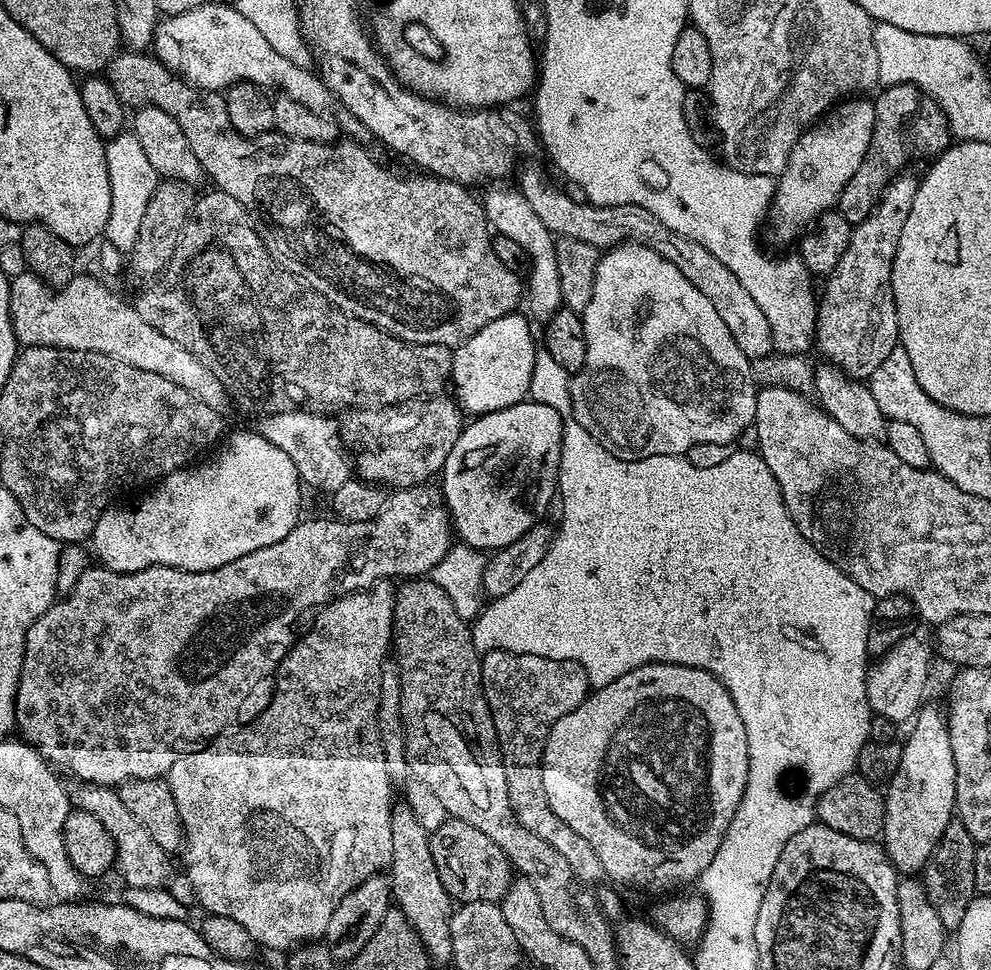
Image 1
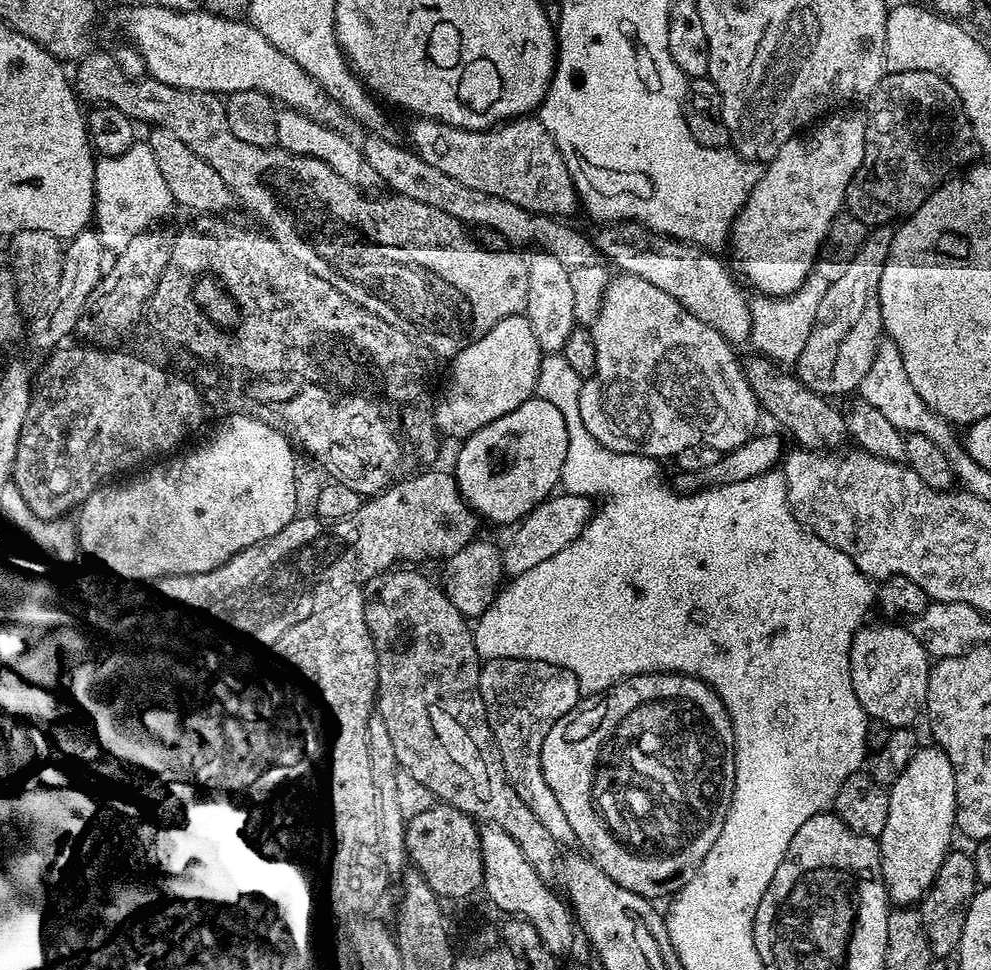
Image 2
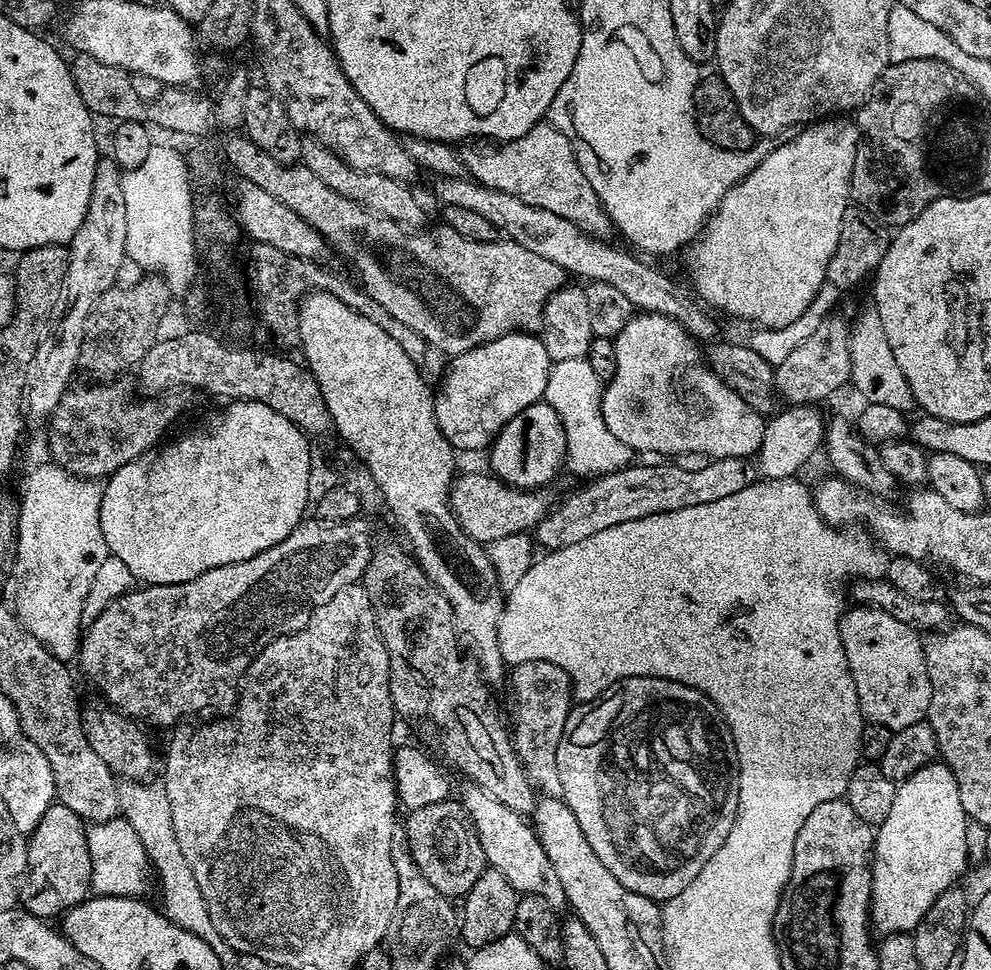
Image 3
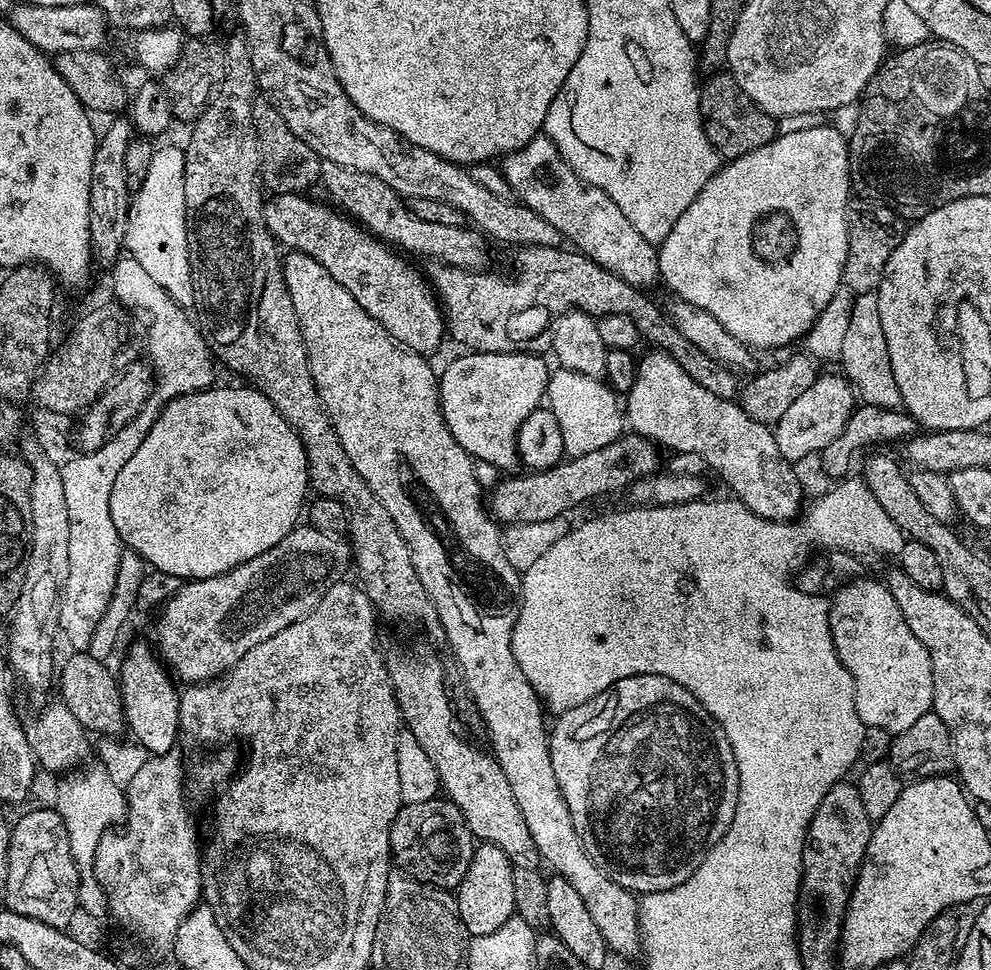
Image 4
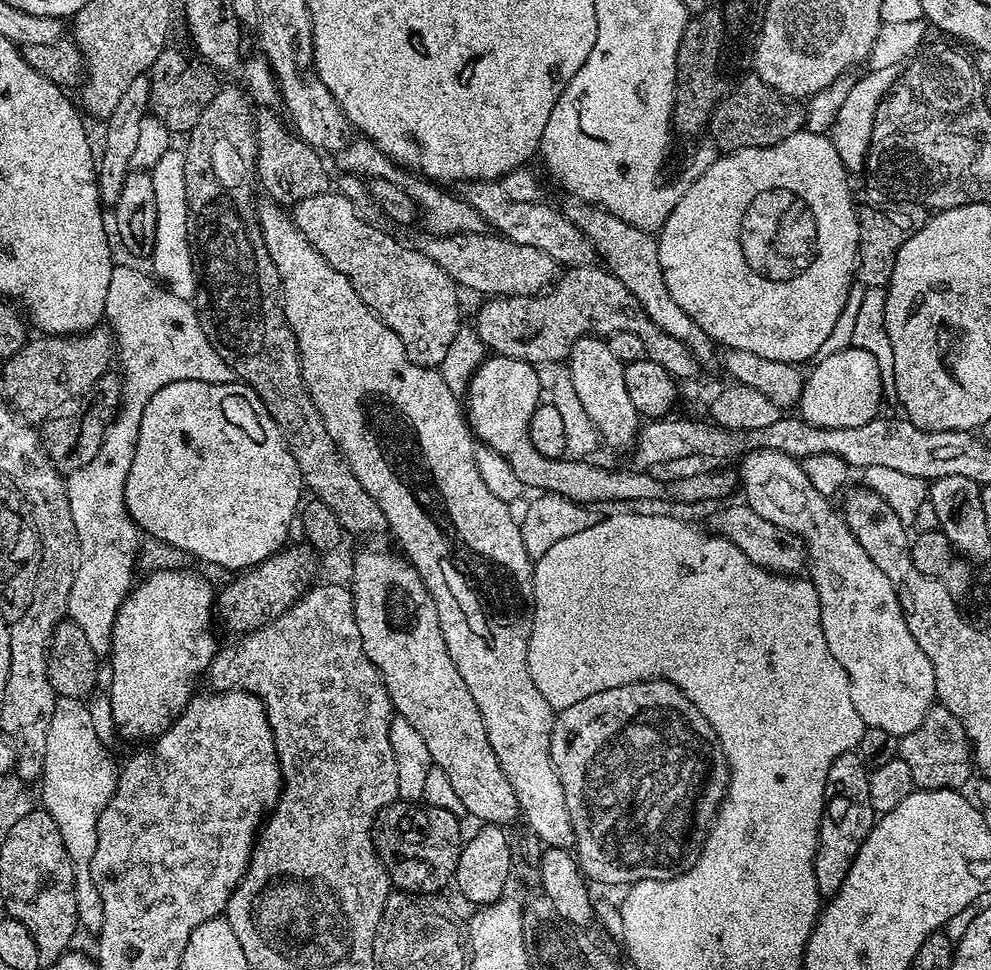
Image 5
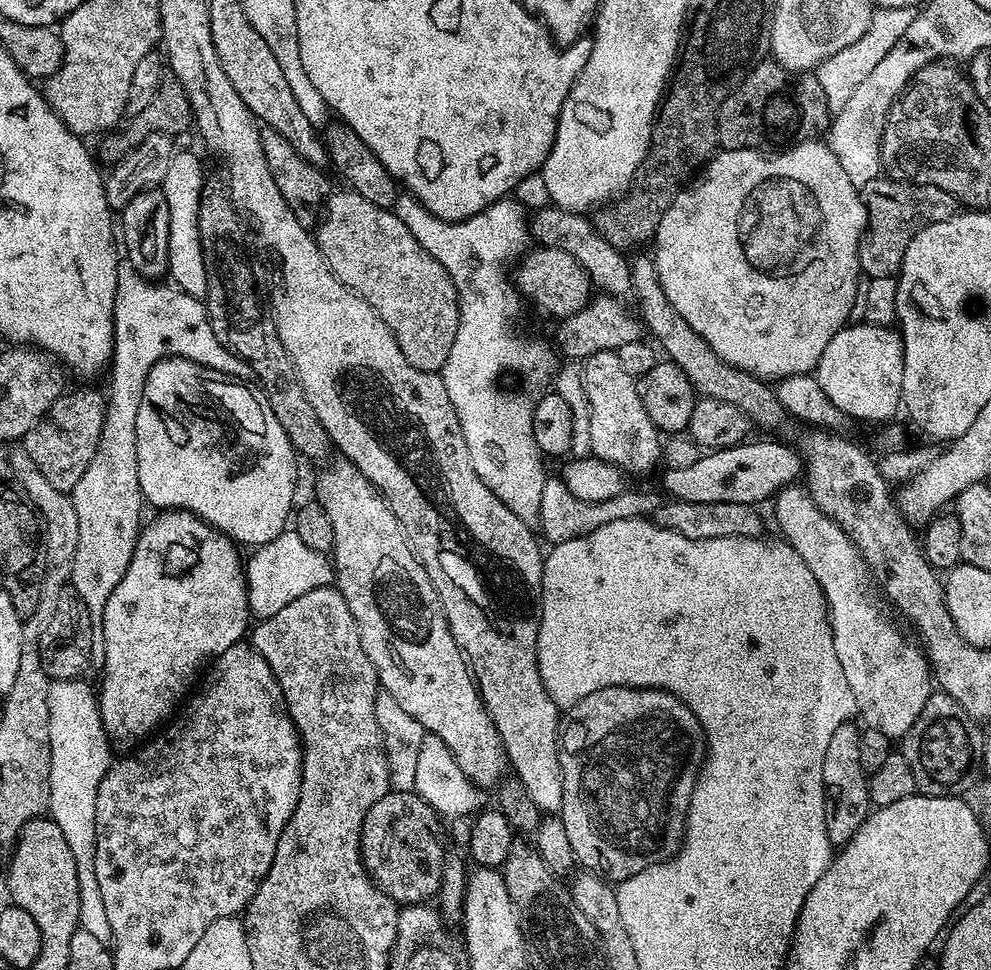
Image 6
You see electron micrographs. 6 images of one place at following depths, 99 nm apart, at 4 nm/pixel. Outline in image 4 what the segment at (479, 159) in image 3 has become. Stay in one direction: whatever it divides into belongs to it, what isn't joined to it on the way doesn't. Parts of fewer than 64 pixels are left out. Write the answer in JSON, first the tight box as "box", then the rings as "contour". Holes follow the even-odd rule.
{"box":[502,134,659,288],"contour":[[[543,134],[536,136],[530,142],[526,142],[526,146],[522,146],[518,151],[508,153],[503,157],[502,171],[506,182],[510,182],[510,186],[516,194],[516,200],[525,204],[530,210],[534,210],[534,214],[546,218],[546,222],[550,222],[550,226],[554,226],[554,230],[558,230],[561,237],[575,251],[598,262],[598,266],[610,270],[610,274],[630,282],[630,286],[635,288],[650,288],[650,285],[659,281],[657,245],[647,242],[646,238],[638,233],[638,230],[634,230],[634,225],[626,219],[626,214],[622,214],[622,210],[618,210],[614,198],[602,194],[602,190],[598,190],[598,186],[590,186],[582,178],[578,178],[578,174],[574,174],[574,170],[570,170],[566,158],[562,158],[558,146],[554,146],[554,142],[548,136]]]}

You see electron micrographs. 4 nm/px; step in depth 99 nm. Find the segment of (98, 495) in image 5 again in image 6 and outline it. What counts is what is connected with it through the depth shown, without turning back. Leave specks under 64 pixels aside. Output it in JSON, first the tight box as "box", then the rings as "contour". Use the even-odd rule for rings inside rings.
{"box":[70,259,253,670],"contour":[[[121,259],[118,266],[118,278],[116,279],[116,289],[114,290],[114,318],[112,319],[112,359],[110,361],[110,373],[112,377],[108,380],[108,388],[106,387],[106,407],[104,410],[104,425],[102,426],[102,434],[98,442],[98,450],[94,454],[94,458],[90,458],[90,466],[86,466],[86,474],[82,474],[82,478],[78,478],[78,486],[74,486],[70,493],[74,502],[74,510],[78,513],[78,550],[74,550],[74,566],[72,567],[72,578],[70,581],[71,591],[76,593],[78,598],[82,598],[82,602],[86,602],[86,606],[90,610],[90,665],[96,670],[103,669],[106,662],[106,642],[102,635],[102,614],[106,610],[106,602],[110,598],[110,594],[114,594],[114,586],[118,586],[118,582],[122,582],[122,574],[126,574],[126,566],[130,566],[130,558],[134,554],[134,546],[136,540],[140,537],[142,531],[142,519],[140,520],[140,511],[146,508],[146,501],[140,492],[140,483],[138,482],[138,406],[142,403],[142,390],[146,386],[146,378],[150,374],[150,370],[160,360],[166,360],[169,356],[181,356],[195,364],[206,366],[215,372],[221,372],[226,378],[233,380],[242,380],[245,382],[253,379],[252,367],[242,359],[238,354],[234,354],[226,346],[222,346],[222,342],[218,342],[217,335],[210,326],[208,321],[208,309],[204,300],[194,298],[190,294],[181,292],[175,286],[169,286],[167,283],[157,282],[156,280],[147,280],[142,274],[138,274],[138,270],[134,270],[134,266],[130,266],[128,259]]]}

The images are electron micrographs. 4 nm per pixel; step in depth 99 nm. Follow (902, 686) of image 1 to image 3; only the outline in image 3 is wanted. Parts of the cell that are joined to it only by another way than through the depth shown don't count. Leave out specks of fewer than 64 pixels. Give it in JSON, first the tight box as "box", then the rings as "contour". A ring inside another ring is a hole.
{"box":[840,606,932,733],"contour":[[[852,606],[840,618],[840,637],[842,650],[846,650],[846,662],[850,666],[850,674],[854,678],[854,690],[858,694],[860,713],[867,723],[886,726],[894,733],[906,726],[921,723],[927,717],[932,687],[930,678],[926,674],[924,646],[917,629],[898,622],[894,614],[886,614],[886,610],[881,608]]]}

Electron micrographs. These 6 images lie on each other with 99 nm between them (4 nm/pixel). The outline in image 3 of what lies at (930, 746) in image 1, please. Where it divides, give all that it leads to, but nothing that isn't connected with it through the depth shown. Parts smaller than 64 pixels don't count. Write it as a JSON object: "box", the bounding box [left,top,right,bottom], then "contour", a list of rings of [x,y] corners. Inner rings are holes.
{"box":[870,762,968,937],"contour":[[[933,762],[922,770],[910,774],[910,778],[899,781],[896,797],[890,805],[890,814],[874,832],[874,851],[870,857],[872,865],[872,907],[870,924],[880,931],[881,937],[892,932],[911,933],[922,922],[926,910],[934,906],[938,894],[953,887],[956,880],[968,868],[968,815],[962,810],[962,798],[958,798],[958,782],[948,765]]]}

